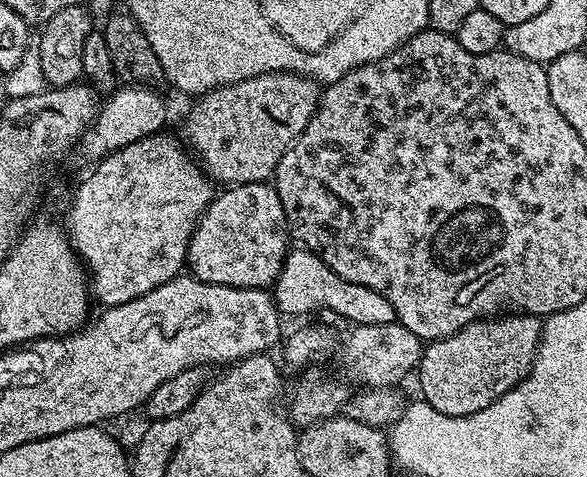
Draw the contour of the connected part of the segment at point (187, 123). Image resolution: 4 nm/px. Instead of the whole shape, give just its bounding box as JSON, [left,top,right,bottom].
[183,71,321,184]

